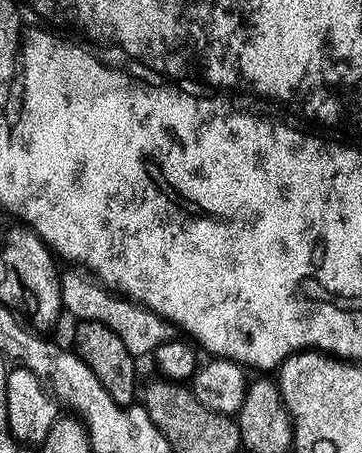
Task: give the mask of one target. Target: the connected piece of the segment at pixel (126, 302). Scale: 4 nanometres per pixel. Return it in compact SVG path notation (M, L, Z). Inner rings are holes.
M77 265L67 266L61 272L61 277L62 305L65 314L67 316L75 315L75 320L78 321L108 325L108 329L112 329L112 333L116 333L120 337L120 341L124 341L124 345L128 345L131 355L135 357L149 356L154 348L162 346L171 334L171 324L159 319L157 313L152 309L111 291L109 287L103 287L86 268Z

